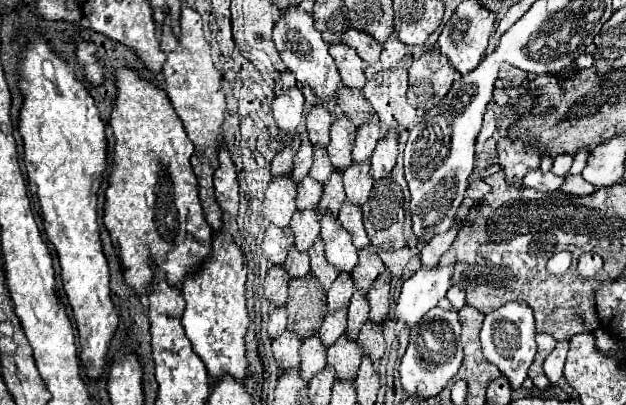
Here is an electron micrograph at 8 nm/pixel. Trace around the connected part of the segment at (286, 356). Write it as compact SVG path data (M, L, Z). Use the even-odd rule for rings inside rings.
M285 329L279 337L273 339L273 355L277 359L277 365L281 369L289 369L289 367L299 367L299 347L301 347L301 339Z

